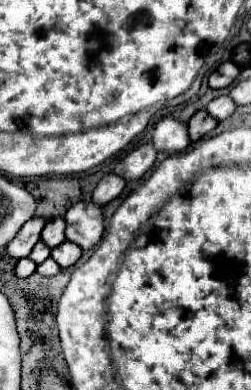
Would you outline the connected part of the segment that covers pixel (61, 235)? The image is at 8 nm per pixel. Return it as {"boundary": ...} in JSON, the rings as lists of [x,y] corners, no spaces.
{"boundary":[[[57,216],[57,218],[47,220],[47,224],[45,224],[43,232],[41,232],[41,240],[43,240],[49,248],[59,246],[59,244],[65,240],[65,218]]]}

